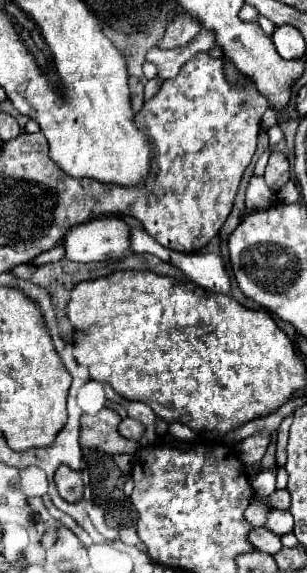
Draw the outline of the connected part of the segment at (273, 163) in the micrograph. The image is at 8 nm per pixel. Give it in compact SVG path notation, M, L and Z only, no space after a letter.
M271 151L263 177L265 177L265 183L269 185L269 189L277 193L291 177L291 163L289 163L287 155L281 151Z

